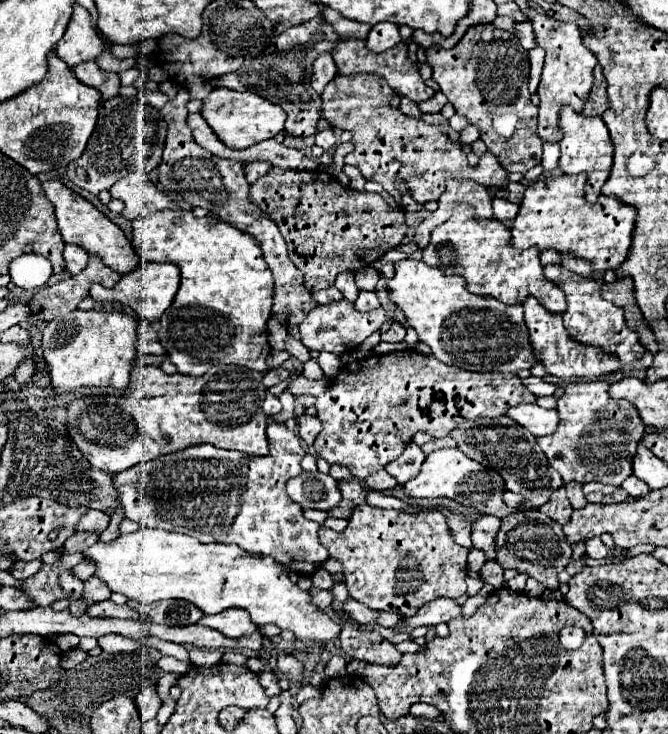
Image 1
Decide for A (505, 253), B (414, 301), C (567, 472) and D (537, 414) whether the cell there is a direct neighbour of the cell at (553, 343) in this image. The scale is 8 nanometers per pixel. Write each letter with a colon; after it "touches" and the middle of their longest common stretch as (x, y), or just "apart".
A: touches (541, 305)
B: touches (528, 334)
C: touches (585, 380)
D: apart

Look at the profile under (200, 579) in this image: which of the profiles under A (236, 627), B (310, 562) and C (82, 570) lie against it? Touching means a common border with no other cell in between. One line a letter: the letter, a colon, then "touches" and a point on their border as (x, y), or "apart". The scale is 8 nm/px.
A: touches (235, 608)
B: touches (220, 543)
C: touches (92, 563)

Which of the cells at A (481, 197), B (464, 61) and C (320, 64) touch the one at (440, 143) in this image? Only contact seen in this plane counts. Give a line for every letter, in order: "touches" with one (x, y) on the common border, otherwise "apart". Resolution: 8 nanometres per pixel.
A: touches (461, 180)
B: touches (498, 160)
C: touches (328, 83)

